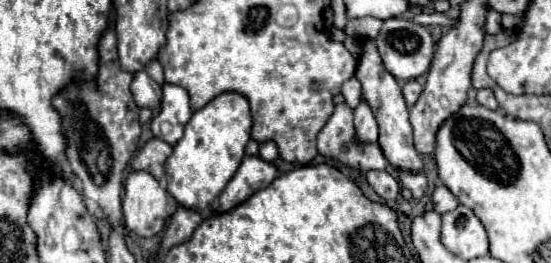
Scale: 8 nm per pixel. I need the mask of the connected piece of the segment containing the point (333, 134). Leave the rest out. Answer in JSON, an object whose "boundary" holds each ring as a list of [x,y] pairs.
{"boundary":[[[346,103],[336,105],[328,123],[320,129],[318,151],[348,167],[358,167],[364,171],[388,167],[388,161],[380,147],[378,147],[378,153],[360,151],[360,145],[354,133],[354,125],[352,125],[352,109]]]}

